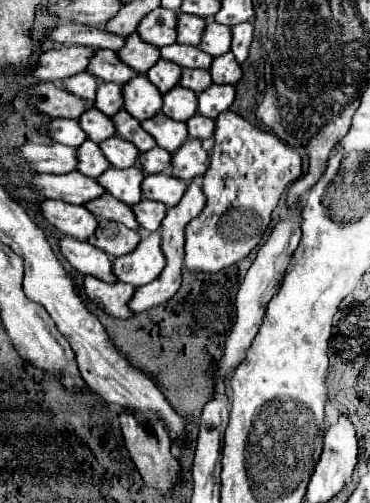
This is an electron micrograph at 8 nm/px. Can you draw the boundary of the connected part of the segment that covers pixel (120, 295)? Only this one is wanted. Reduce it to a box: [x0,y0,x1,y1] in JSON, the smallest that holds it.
[84,276,136,318]

